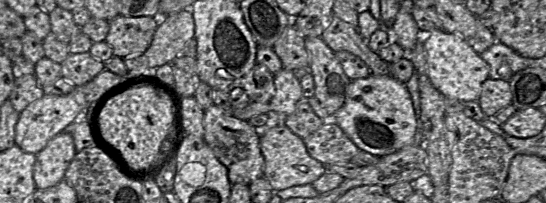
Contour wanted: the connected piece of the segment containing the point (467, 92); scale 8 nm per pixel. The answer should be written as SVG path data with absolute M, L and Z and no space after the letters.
M434 29L423 32L428 77L445 97L459 101L478 100L483 82L489 78L490 66L461 36Z

